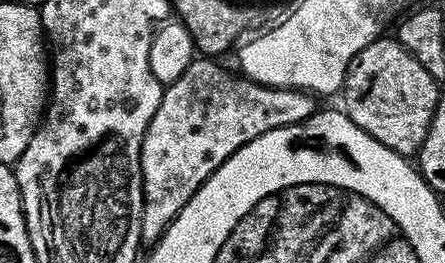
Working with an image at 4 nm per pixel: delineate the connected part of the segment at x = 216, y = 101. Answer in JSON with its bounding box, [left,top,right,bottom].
[141,58,319,246]

